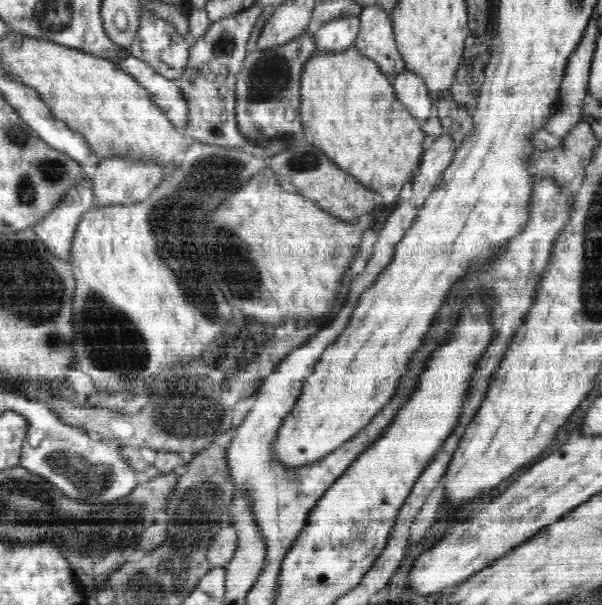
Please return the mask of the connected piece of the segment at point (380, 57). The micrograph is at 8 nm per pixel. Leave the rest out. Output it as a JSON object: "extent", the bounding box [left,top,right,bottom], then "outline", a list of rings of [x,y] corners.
{"extent":[354,4,405,78],"outline":[[[377,4],[364,7],[359,14],[360,30],[357,32],[357,39],[354,46],[366,58],[371,58],[378,68],[390,78],[402,73],[405,70],[404,61],[400,56],[393,35],[393,21],[386,14],[386,11]]]}

